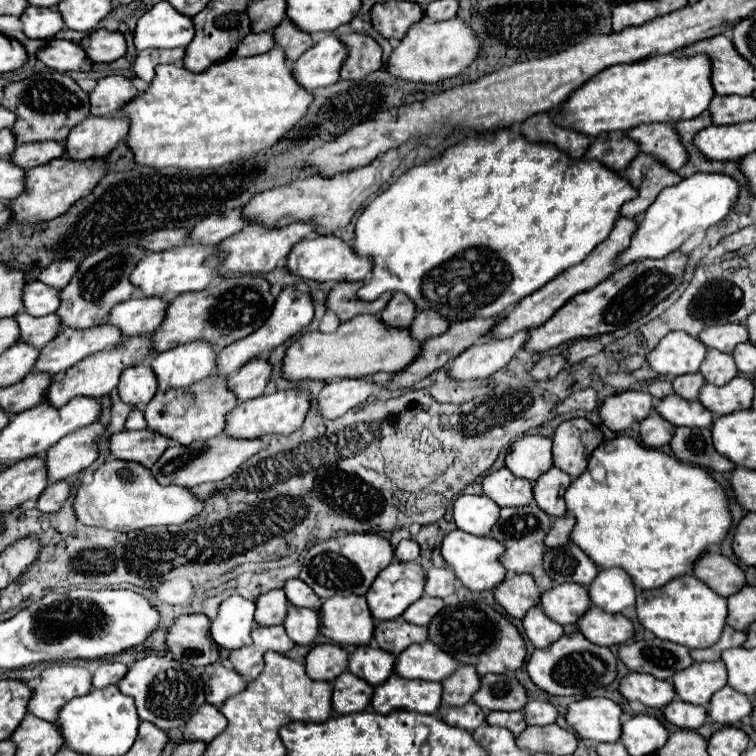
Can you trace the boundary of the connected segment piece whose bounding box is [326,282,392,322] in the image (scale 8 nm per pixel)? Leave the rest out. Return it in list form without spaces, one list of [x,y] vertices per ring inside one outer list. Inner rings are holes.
[[[338,282],[332,286],[332,290],[326,296],[326,306],[332,310],[340,322],[346,322],[358,314],[374,314],[378,316],[384,306],[388,304],[392,294],[384,294],[374,302],[362,302],[356,300],[356,292],[360,288],[360,282]]]

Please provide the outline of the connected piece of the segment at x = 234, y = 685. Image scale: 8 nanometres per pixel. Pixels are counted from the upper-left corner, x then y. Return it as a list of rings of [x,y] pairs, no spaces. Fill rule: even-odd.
[[[212,664],[208,666],[208,672],[212,674],[212,678],[210,678],[210,694],[206,696],[206,702],[214,704],[216,708],[220,708],[230,696],[246,688],[246,680],[238,672],[232,672],[232,668],[226,668],[222,664]]]

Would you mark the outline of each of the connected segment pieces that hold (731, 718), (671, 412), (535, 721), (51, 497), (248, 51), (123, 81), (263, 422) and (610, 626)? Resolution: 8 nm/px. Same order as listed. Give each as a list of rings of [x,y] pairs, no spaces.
[[[732,686],[718,690],[708,706],[708,716],[718,724],[736,724],[752,714],[752,700],[746,694],[736,692]]]
[[[678,394],[666,396],[656,404],[656,410],[674,426],[692,426],[692,428],[710,428],[712,412],[706,410],[700,402],[688,402]]]
[[[530,700],[524,708],[524,716],[526,722],[532,726],[546,726],[546,724],[554,724],[558,718],[556,708],[550,702],[542,702],[542,700]]]
[[[66,480],[56,482],[56,484],[50,484],[40,494],[40,498],[36,502],[36,508],[40,512],[56,512],[56,510],[62,508],[62,504],[68,498],[68,494],[70,494],[70,484]]]
[[[250,32],[234,52],[234,56],[256,56],[272,50],[276,46],[272,32]]]
[[[106,76],[98,80],[96,88],[90,92],[90,110],[92,116],[112,116],[128,100],[134,100],[138,96],[138,90],[134,88],[130,78],[124,76]]]
[[[298,390],[274,392],[274,394],[268,394],[268,396],[252,398],[248,402],[240,402],[232,412],[228,412],[228,416],[226,416],[226,428],[224,428],[222,434],[232,436],[232,438],[240,438],[240,440],[242,438],[244,440],[262,438],[266,434],[288,436],[296,428],[302,426],[308,408],[310,408],[310,396],[308,396],[308,392],[298,394]]]
[[[596,606],[578,620],[578,630],[592,644],[600,644],[600,640],[618,640],[618,644],[612,646],[620,646],[634,638],[634,626],[624,614],[608,614]]]

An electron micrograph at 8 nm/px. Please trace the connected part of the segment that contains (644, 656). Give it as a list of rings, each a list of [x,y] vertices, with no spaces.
[[[660,638],[628,642],[620,646],[618,656],[630,670],[646,672],[660,680],[670,680],[676,672],[688,668],[694,662],[688,648]]]

